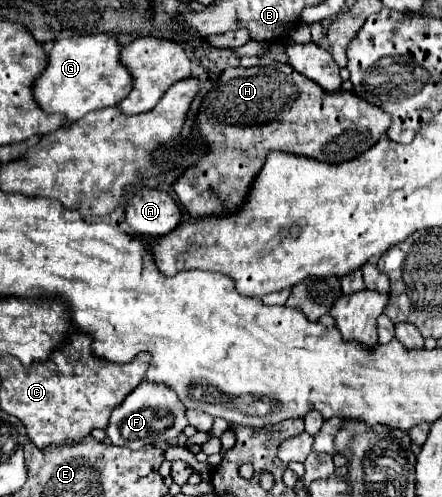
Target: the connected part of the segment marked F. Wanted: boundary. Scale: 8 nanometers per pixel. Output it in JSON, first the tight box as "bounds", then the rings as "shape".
{"bounds":[107,380,187,450],"shape":[[[143,380],[121,404],[121,408],[113,410],[107,438],[111,440],[111,444],[115,446],[127,446],[131,450],[143,448],[147,444],[159,444],[159,442],[169,442],[173,438],[177,438],[185,426],[187,426],[187,418],[185,418],[185,406],[183,402],[177,398],[177,394],[173,392],[173,388],[169,388],[167,384],[157,384],[157,382],[149,382]]]}

